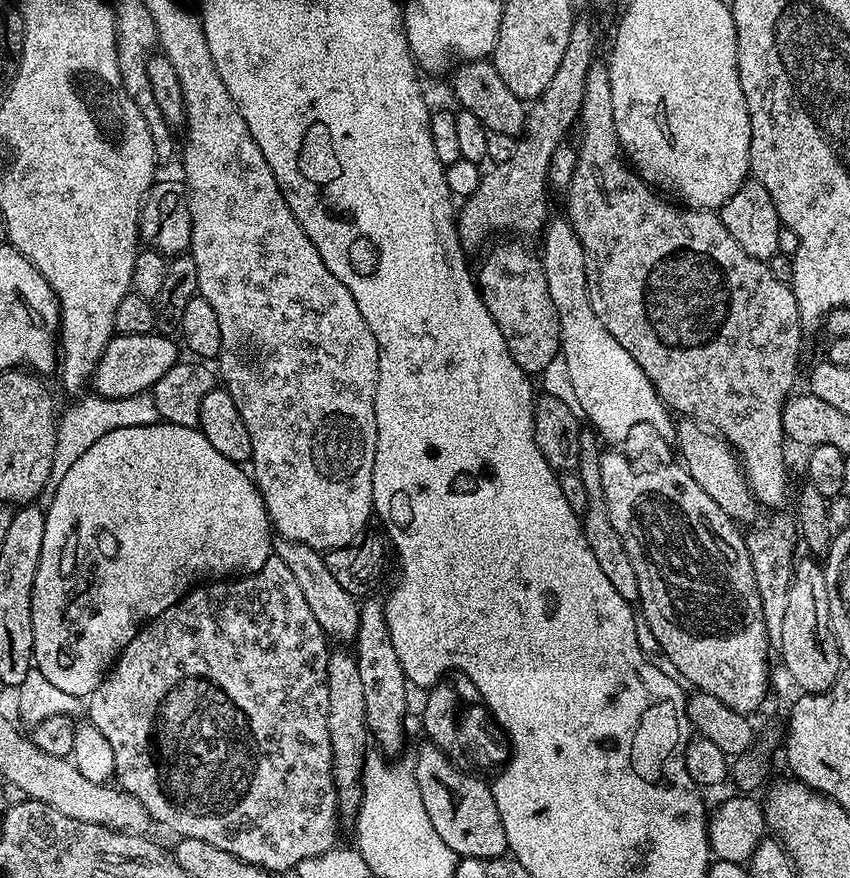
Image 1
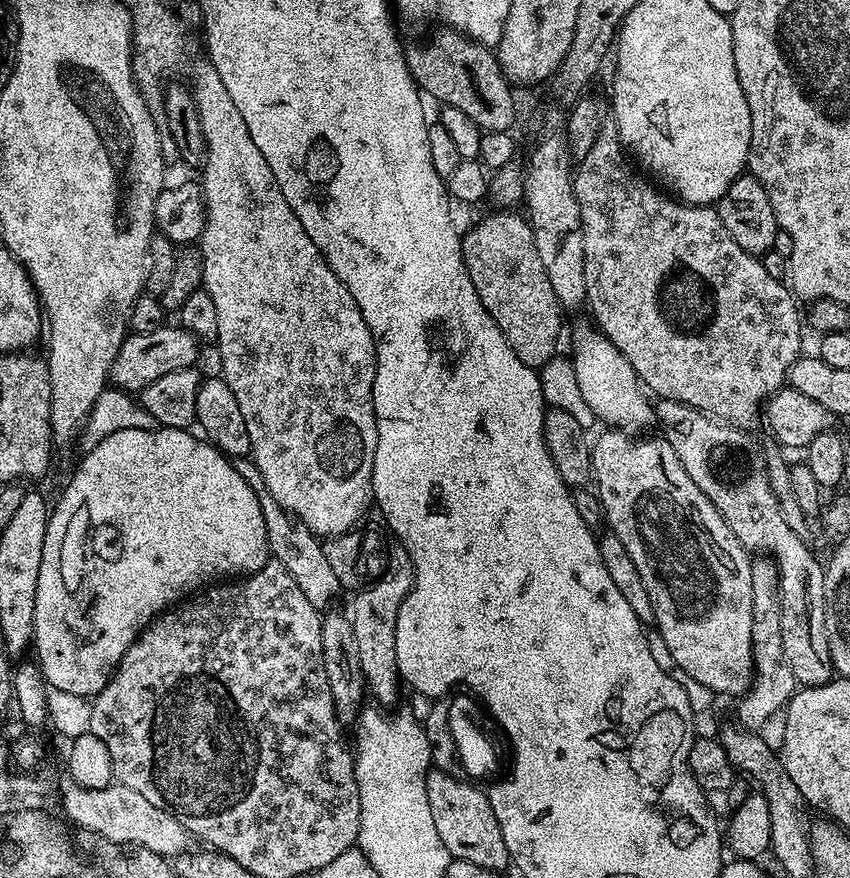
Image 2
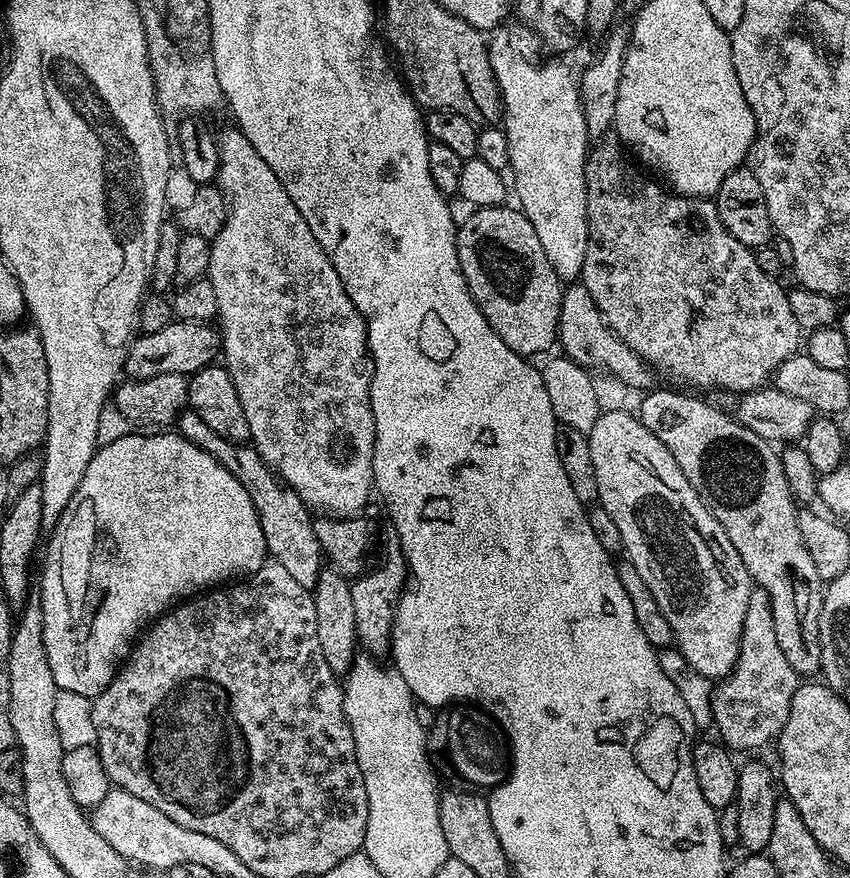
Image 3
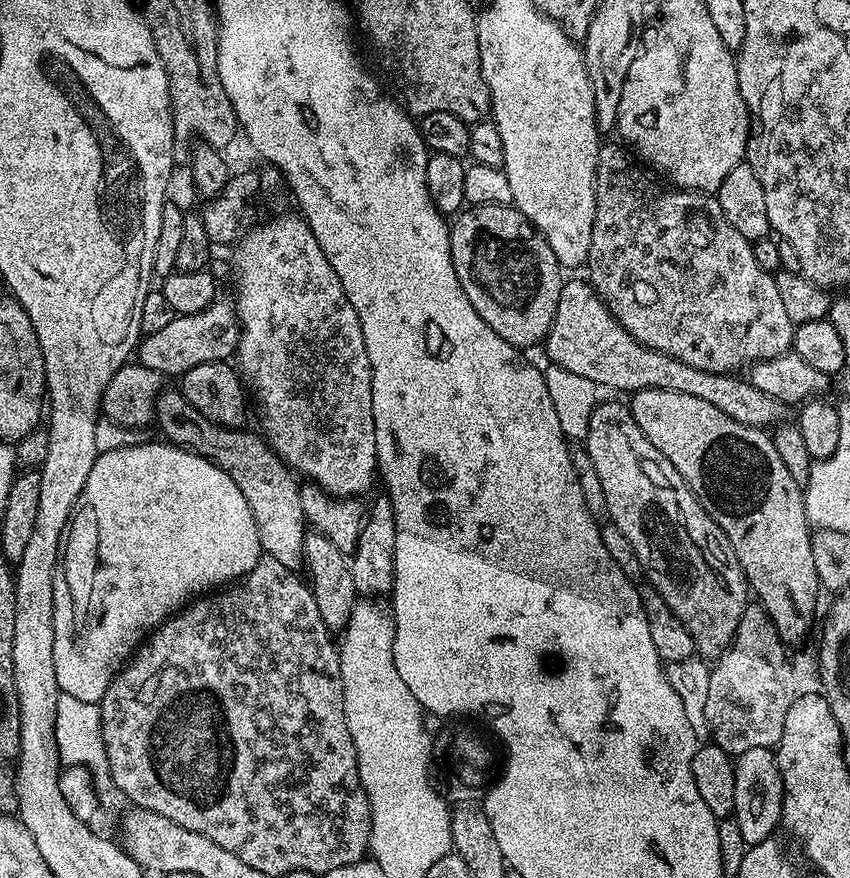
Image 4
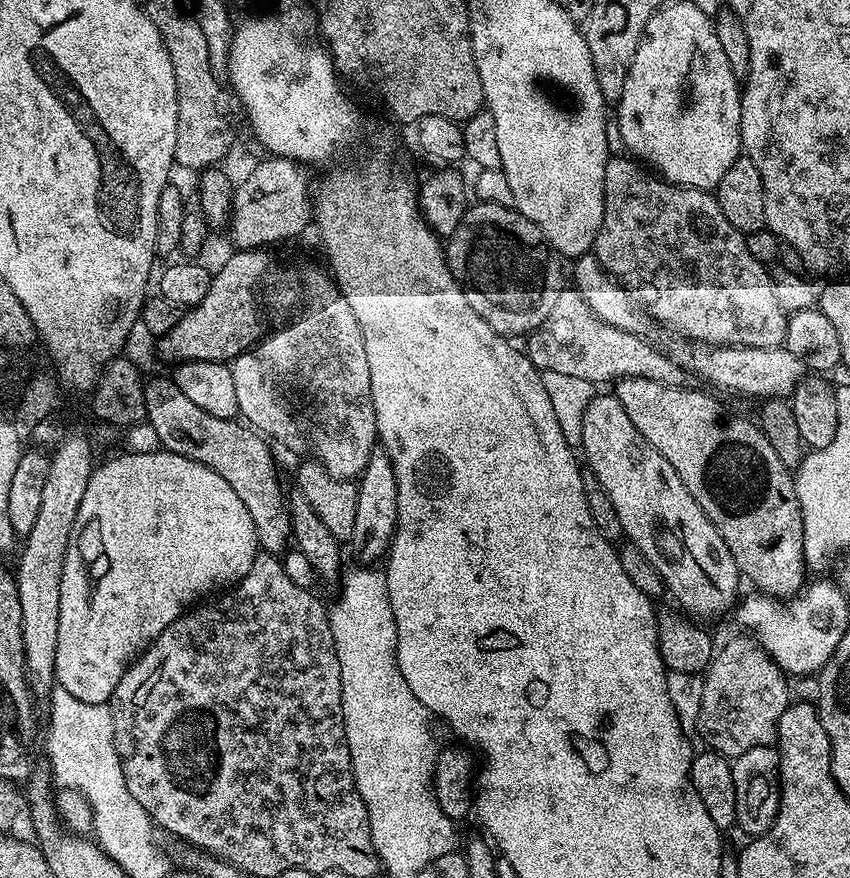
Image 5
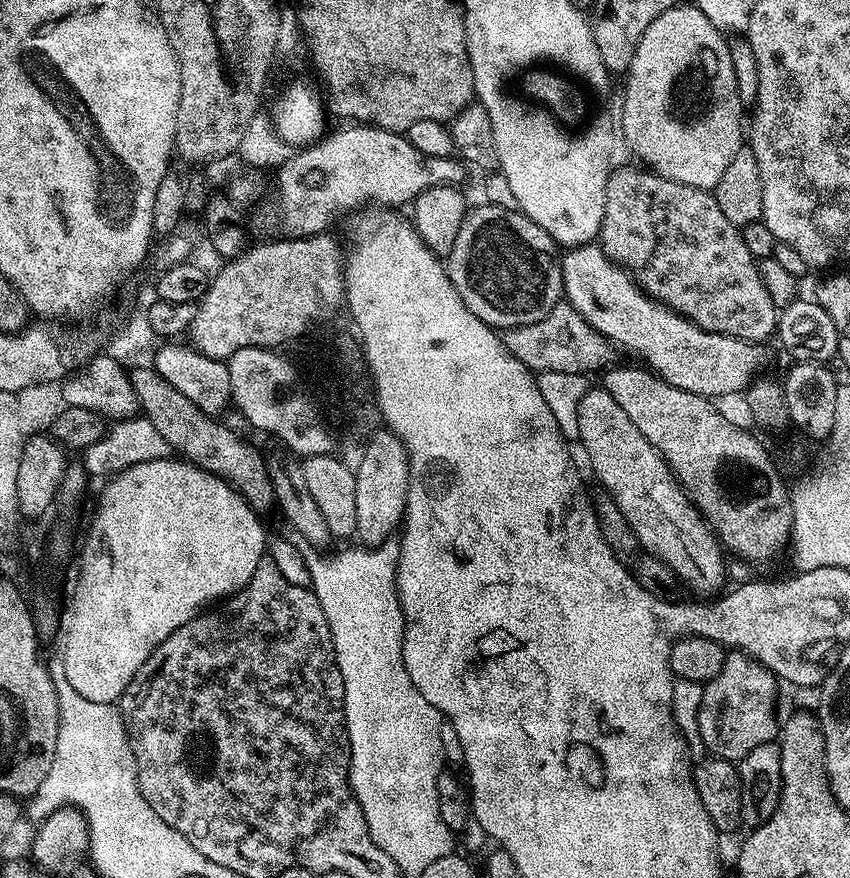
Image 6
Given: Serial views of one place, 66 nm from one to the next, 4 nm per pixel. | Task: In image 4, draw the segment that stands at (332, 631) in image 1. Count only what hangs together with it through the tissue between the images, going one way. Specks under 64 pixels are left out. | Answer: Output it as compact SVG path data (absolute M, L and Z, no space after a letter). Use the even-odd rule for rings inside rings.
M179 390L161 392L156 399L154 424L158 432L160 427L164 435L161 437L167 443L207 456L234 478L234 486L242 490L242 498L246 498L246 506L250 506L250 514L254 514L254 526L258 526L258 542L263 555L278 558L282 566L293 570L303 565L306 521L302 514L300 484L292 469L268 445L263 435L256 433L255 436L244 428L227 428L210 422L206 414L198 414L198 410L190 406Z

